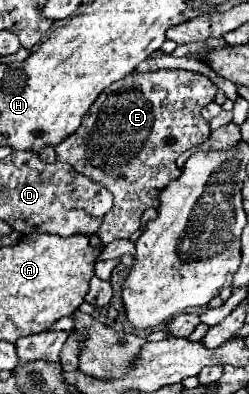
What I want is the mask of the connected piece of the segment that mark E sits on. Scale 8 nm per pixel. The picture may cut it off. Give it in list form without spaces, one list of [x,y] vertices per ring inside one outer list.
[[[156,70],[156,72],[132,72],[124,76],[122,80],[114,82],[104,90],[88,114],[84,116],[84,122],[80,128],[64,138],[54,150],[56,158],[60,162],[70,164],[74,170],[80,170],[88,178],[104,184],[116,198],[116,206],[110,210],[110,214],[104,218],[104,224],[98,230],[98,236],[104,244],[118,240],[118,238],[130,238],[134,232],[140,230],[140,218],[142,212],[150,206],[156,206],[158,192],[172,182],[172,178],[178,178],[180,170],[176,166],[176,158],[190,150],[192,146],[198,146],[208,138],[210,128],[208,122],[200,116],[200,110],[214,100],[218,88],[202,74],[188,72],[188,70]]]

